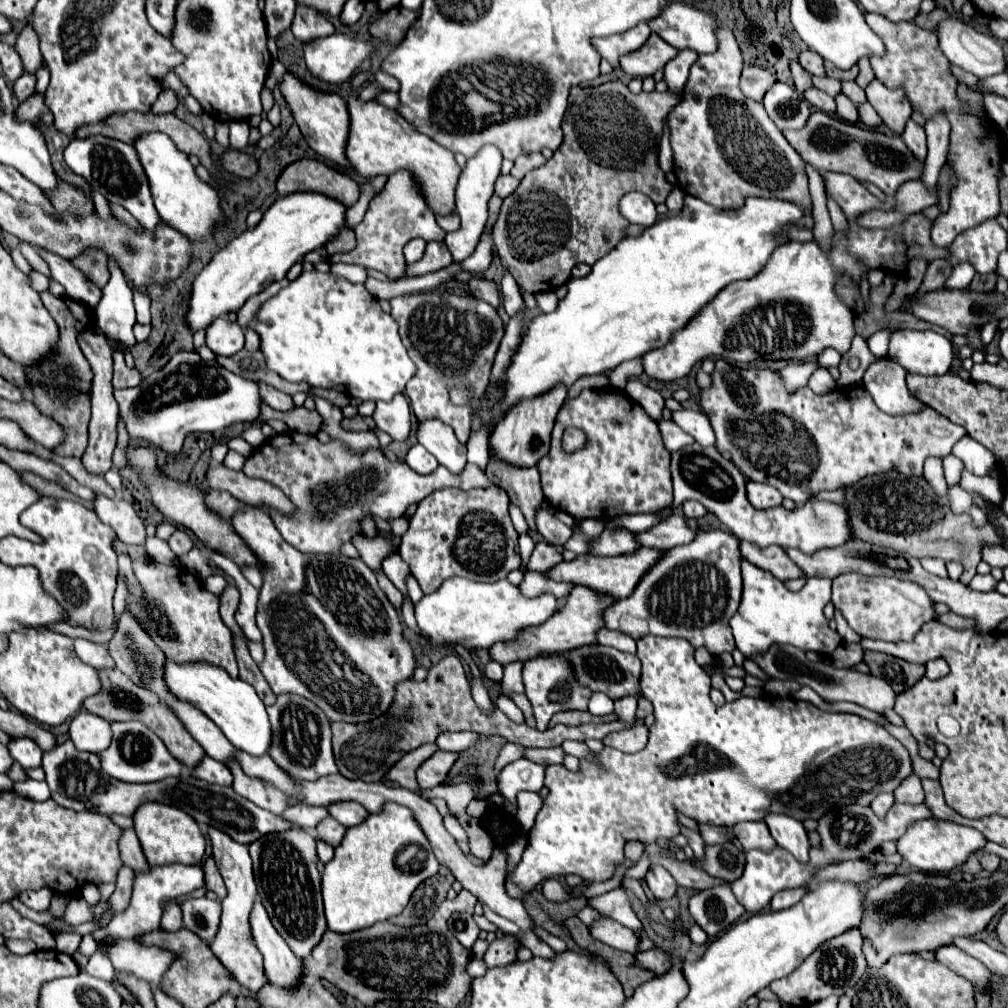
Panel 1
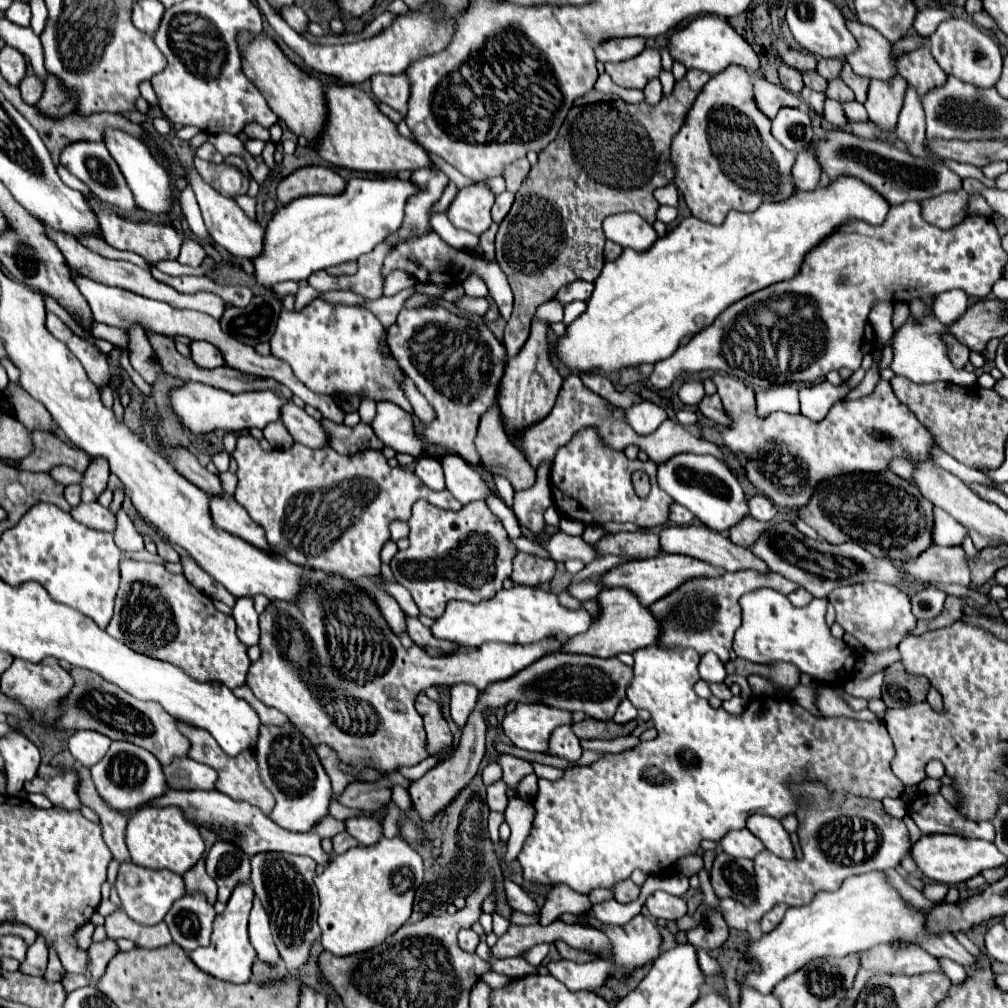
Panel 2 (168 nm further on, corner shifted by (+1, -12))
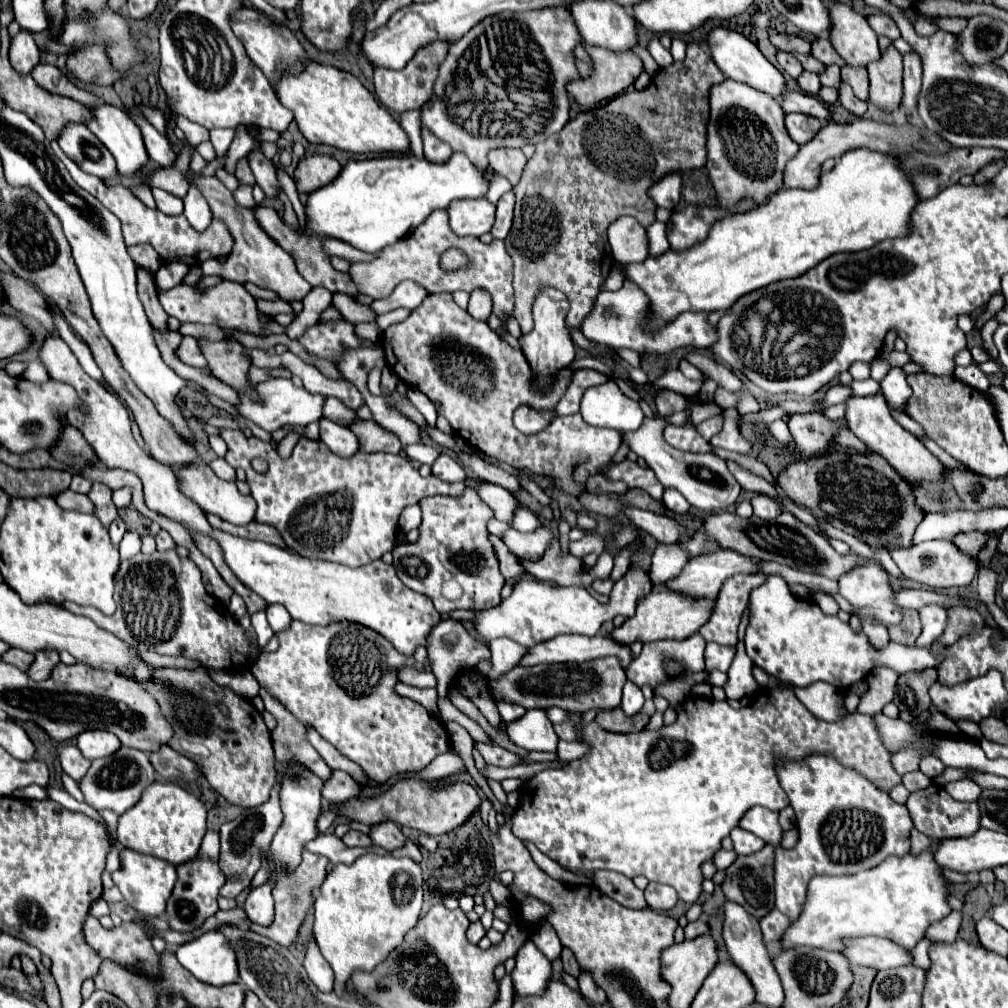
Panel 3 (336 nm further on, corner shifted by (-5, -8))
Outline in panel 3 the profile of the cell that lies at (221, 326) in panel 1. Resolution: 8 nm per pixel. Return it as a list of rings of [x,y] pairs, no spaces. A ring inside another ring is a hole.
[[[192,336],[182,338],[180,346],[176,348],[176,356],[178,356],[178,360],[182,360],[188,366],[198,366],[198,368],[206,366],[202,352],[198,352],[198,342]]]

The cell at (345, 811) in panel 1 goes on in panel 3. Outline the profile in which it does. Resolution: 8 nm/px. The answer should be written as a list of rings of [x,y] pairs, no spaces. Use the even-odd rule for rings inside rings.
[[[382,822],[382,824],[376,824],[372,826],[372,832],[370,832],[370,838],[376,846],[382,846],[386,848],[388,852],[396,850],[396,848],[402,848],[406,844],[406,836],[404,832],[400,830],[398,824],[394,822]]]

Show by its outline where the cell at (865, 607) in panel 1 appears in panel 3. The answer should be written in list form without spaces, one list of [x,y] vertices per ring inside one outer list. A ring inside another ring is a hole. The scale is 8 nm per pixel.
[[[856,566],[842,574],[838,584],[840,594],[856,608],[860,618],[876,616],[884,626],[898,624],[902,620],[902,608],[894,604],[894,590],[882,566]]]

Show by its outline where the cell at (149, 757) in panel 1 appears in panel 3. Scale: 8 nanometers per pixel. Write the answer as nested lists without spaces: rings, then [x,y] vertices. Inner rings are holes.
[[[122,746],[114,756],[92,760],[92,766],[78,782],[78,788],[84,794],[84,802],[94,810],[112,810],[116,814],[122,814],[140,800],[144,788],[150,786],[154,780],[156,772],[148,760],[148,754]]]

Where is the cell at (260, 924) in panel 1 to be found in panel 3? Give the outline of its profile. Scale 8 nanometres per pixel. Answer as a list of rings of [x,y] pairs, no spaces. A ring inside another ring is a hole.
[[[262,884],[262,886],[254,886],[250,888],[246,902],[244,902],[244,910],[248,914],[248,918],[256,924],[270,924],[272,914],[274,914],[274,900],[272,900],[272,886],[270,884]]]

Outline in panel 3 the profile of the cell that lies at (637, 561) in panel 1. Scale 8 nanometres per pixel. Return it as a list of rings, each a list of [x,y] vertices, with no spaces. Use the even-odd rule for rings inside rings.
[[[718,550],[718,552],[712,552],[710,556],[692,558],[686,564],[684,572],[676,580],[670,580],[666,586],[674,588],[678,592],[686,592],[694,598],[714,598],[714,596],[718,596],[726,578],[736,576],[736,574],[758,574],[758,572],[760,572],[760,560],[758,558],[742,556],[742,554],[730,552],[730,550]]]

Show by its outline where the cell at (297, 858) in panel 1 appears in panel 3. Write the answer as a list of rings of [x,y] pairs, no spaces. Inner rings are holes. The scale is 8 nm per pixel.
[[[304,852],[302,854],[302,864],[294,870],[294,872],[286,872],[286,876],[282,880],[278,880],[278,884],[274,884],[272,894],[274,894],[274,920],[270,926],[260,926],[256,932],[262,936],[268,936],[270,940],[282,944],[282,946],[290,946],[294,944],[296,936],[298,936],[298,928],[308,912],[308,908],[314,904],[314,892],[322,886],[324,882],[324,874],[326,874],[326,866],[328,866],[328,858],[320,856],[320,854],[312,854],[312,852]]]

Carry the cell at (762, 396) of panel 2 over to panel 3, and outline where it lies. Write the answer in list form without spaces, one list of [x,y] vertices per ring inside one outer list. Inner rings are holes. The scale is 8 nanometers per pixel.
[[[722,413],[705,420],[696,426],[698,433],[709,442],[711,438],[719,433],[722,429],[723,425],[723,416]]]

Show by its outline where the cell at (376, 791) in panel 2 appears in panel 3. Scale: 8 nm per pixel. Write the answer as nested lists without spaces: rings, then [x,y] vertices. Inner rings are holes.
[[[332,770],[332,776],[324,782],[322,798],[330,804],[336,804],[336,802],[344,802],[346,798],[352,798],[356,792],[360,792],[360,786],[350,774],[342,770]]]

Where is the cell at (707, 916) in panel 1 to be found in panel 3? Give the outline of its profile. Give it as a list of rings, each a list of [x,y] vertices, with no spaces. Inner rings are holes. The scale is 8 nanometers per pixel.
[[[694,920],[694,922],[688,922],[684,926],[684,934],[686,934],[686,940],[692,940],[696,936],[702,936],[702,934],[708,934],[708,924],[704,920]]]

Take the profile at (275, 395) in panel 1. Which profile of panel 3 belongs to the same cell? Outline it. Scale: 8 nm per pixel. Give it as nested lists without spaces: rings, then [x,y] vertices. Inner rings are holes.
[[[320,420],[320,440],[338,456],[350,458],[358,452],[360,444],[350,428],[342,428],[330,420]]]

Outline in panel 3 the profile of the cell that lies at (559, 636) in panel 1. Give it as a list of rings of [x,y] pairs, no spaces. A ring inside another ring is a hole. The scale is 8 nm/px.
[[[654,590],[642,604],[638,604],[638,612],[626,620],[620,628],[614,628],[614,640],[622,640],[622,644],[632,644],[634,640],[642,642],[656,642],[656,640],[686,640],[688,636],[696,634],[702,624],[708,622],[714,610],[712,598],[692,598],[684,592],[672,590]]]

